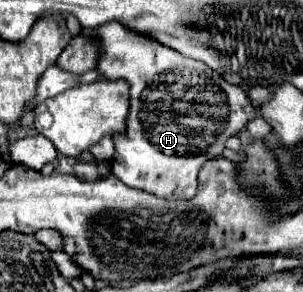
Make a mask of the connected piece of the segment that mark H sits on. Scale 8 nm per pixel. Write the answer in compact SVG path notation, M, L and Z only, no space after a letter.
M117 21L83 31L101 39L103 55L99 59L97 71L109 81L125 79L131 85L127 133L113 137L117 153L111 161L111 173L117 175L123 183L145 189L163 199L191 199L197 191L199 169L207 161L221 157L225 141L235 133L245 131L247 123L259 115L259 107L253 105L245 89L229 85L217 71L207 67L203 61L195 61L177 53L175 49L167 49L167 45L161 45L159 41L153 41L143 33L133 33L133 29L125 29L125 25Z

